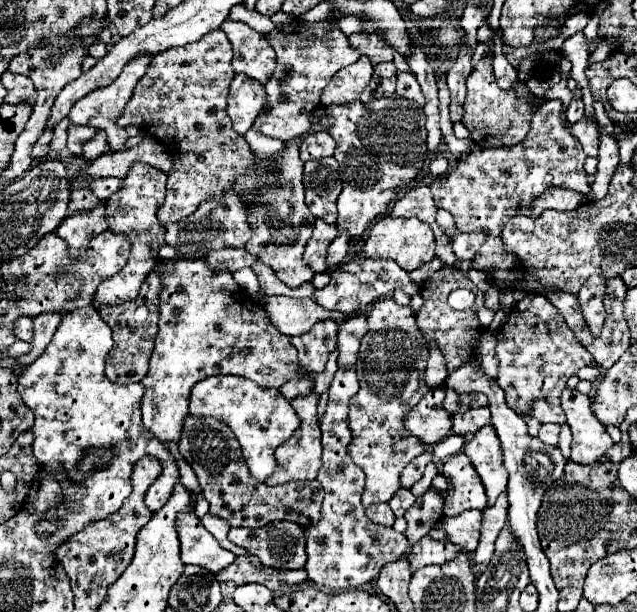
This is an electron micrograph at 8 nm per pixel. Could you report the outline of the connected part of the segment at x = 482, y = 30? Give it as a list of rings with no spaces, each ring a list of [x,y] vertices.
[[[489,16],[483,20],[483,24],[477,30],[477,40],[479,44],[487,44],[489,50],[483,54],[483,58],[489,58],[493,54],[493,38],[495,38],[495,30],[489,26]]]

